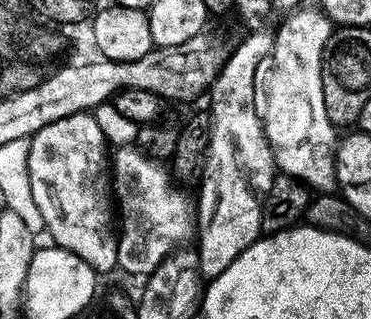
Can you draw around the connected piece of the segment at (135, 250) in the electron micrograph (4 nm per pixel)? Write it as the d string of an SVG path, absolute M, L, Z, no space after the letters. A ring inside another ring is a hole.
M118 147L112 153L112 193L116 198L116 213L120 218L120 232L118 233L118 269L126 273L142 273L141 275L149 275L153 269L160 267L162 260L171 253L175 252L179 247L185 246L187 243L193 242L196 237L196 209L192 204L192 197L185 193L176 184L175 178L172 176L171 170L167 168L161 161L153 161L148 155L144 155L141 149L137 147Z

